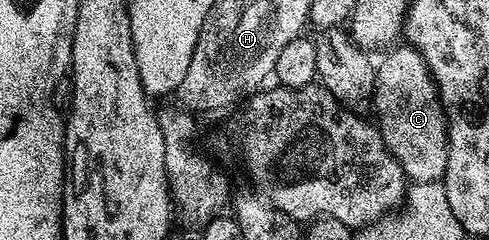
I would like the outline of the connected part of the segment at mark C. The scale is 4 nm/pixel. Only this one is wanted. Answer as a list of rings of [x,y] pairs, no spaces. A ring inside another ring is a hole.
[[[395,45],[386,52],[383,60],[378,60],[375,68],[376,85],[373,96],[375,115],[379,132],[383,134],[383,143],[391,156],[401,165],[401,169],[411,183],[440,182],[447,168],[449,153],[447,152],[447,116],[443,114],[443,102],[439,99],[439,89],[431,70],[421,53],[410,45]]]

